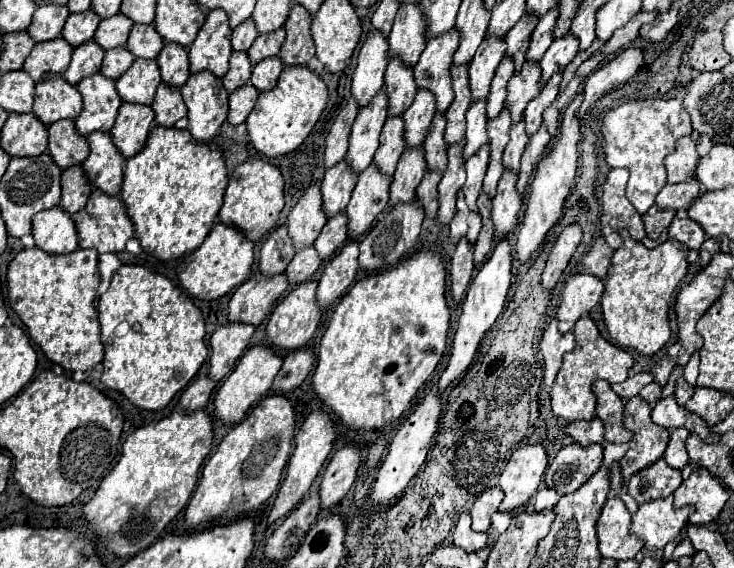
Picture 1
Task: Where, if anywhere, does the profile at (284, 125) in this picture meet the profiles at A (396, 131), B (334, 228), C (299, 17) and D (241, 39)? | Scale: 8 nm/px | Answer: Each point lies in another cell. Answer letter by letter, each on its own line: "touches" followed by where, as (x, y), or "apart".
A: apart
B: apart
C: touches (295, 65)
D: apart

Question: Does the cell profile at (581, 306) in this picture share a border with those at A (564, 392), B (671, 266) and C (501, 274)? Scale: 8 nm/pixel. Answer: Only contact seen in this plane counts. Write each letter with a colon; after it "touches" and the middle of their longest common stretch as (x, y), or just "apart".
A: touches (578, 320)
B: touches (602, 292)
C: apart

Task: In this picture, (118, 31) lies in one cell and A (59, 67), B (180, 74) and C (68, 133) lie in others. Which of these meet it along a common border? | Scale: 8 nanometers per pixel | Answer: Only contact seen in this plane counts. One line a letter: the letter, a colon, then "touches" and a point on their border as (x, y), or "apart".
A: apart
B: apart
C: apart

